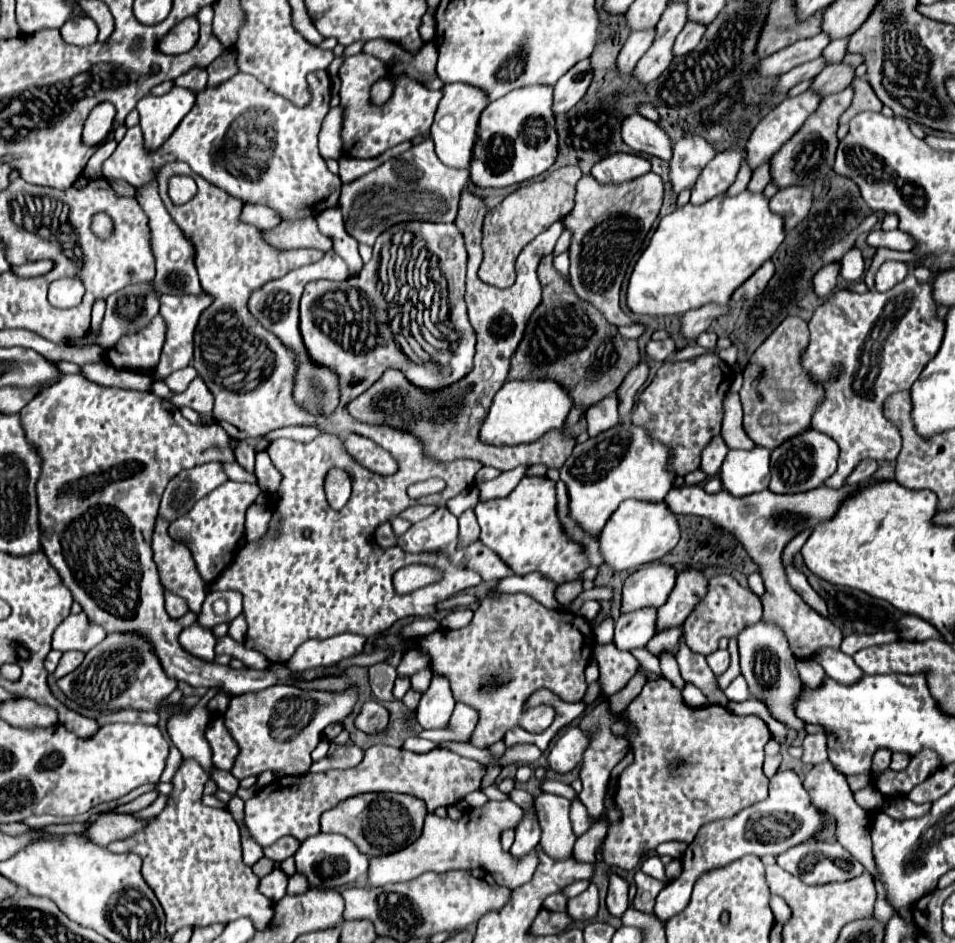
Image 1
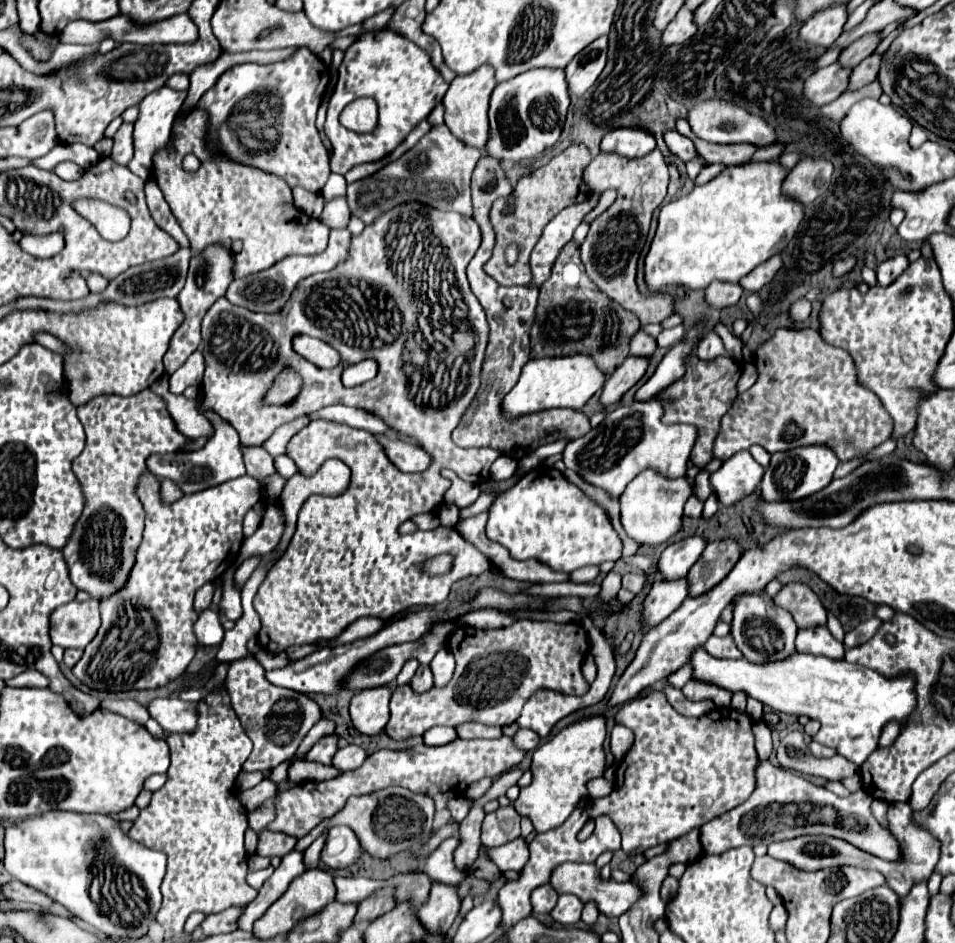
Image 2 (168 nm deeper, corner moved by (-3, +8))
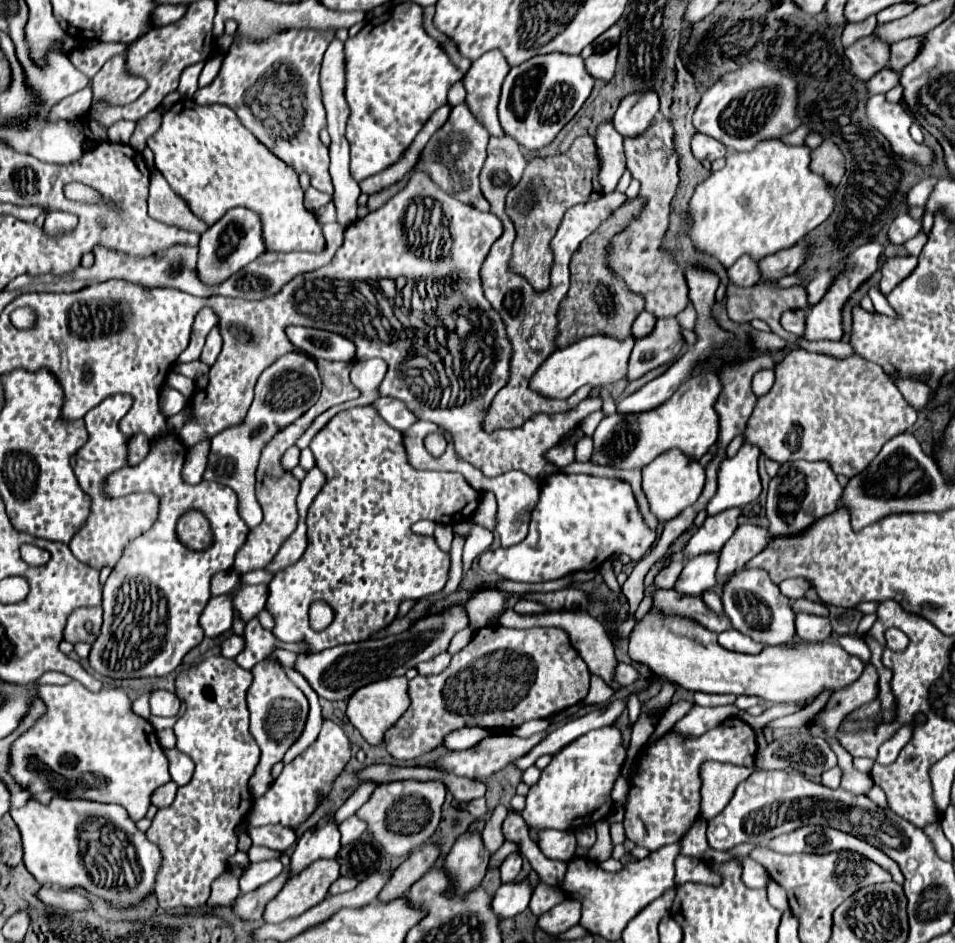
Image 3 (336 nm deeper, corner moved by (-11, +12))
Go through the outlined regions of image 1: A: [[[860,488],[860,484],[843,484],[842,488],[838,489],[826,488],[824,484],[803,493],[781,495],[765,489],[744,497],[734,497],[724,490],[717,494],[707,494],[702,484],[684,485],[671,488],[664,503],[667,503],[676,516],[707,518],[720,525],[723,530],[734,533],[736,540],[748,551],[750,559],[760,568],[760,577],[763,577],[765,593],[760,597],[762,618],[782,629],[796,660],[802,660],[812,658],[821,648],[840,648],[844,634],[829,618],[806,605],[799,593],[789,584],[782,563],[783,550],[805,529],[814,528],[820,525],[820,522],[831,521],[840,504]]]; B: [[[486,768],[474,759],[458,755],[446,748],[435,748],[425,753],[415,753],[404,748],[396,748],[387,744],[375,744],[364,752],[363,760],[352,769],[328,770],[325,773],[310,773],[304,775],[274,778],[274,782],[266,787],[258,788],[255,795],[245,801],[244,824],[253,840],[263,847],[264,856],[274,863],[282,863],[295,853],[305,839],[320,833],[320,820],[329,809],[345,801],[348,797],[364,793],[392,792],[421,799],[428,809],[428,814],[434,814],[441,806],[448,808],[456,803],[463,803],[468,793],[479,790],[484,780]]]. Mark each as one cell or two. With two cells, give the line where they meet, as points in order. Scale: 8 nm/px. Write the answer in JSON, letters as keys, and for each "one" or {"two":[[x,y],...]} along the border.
{"A":"one","B":{"two":[[300,842],[294,836],[287,835],[278,838],[264,848]]}}

